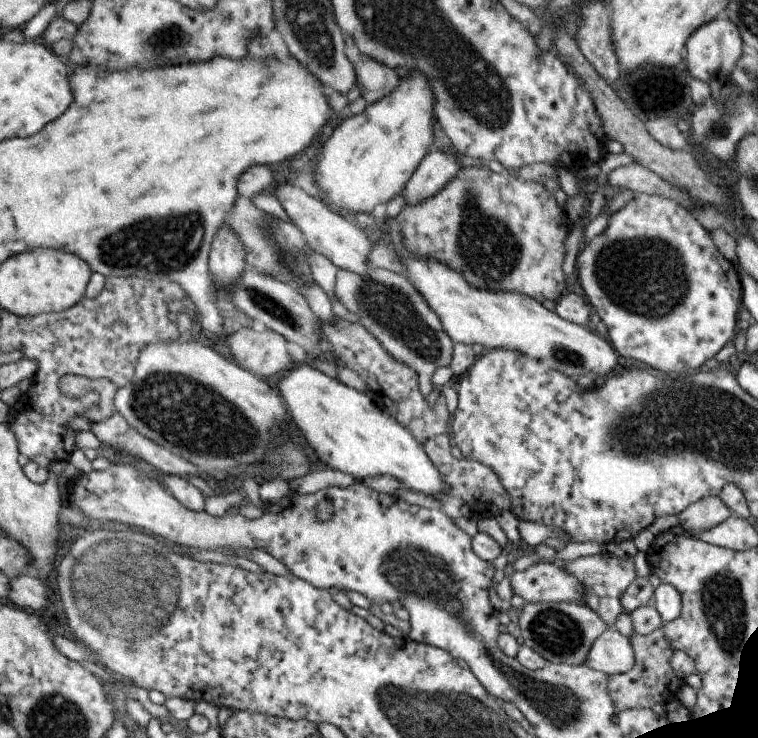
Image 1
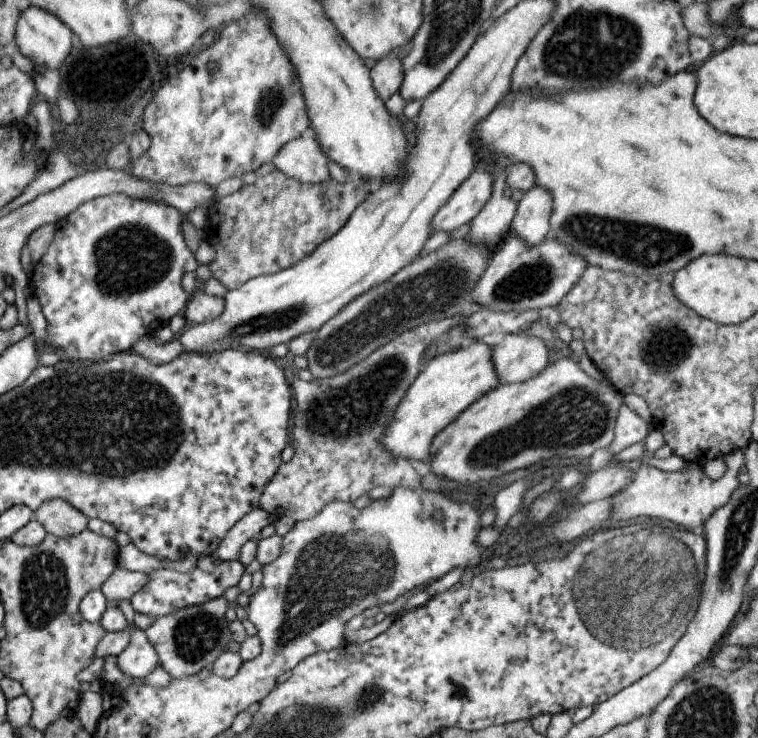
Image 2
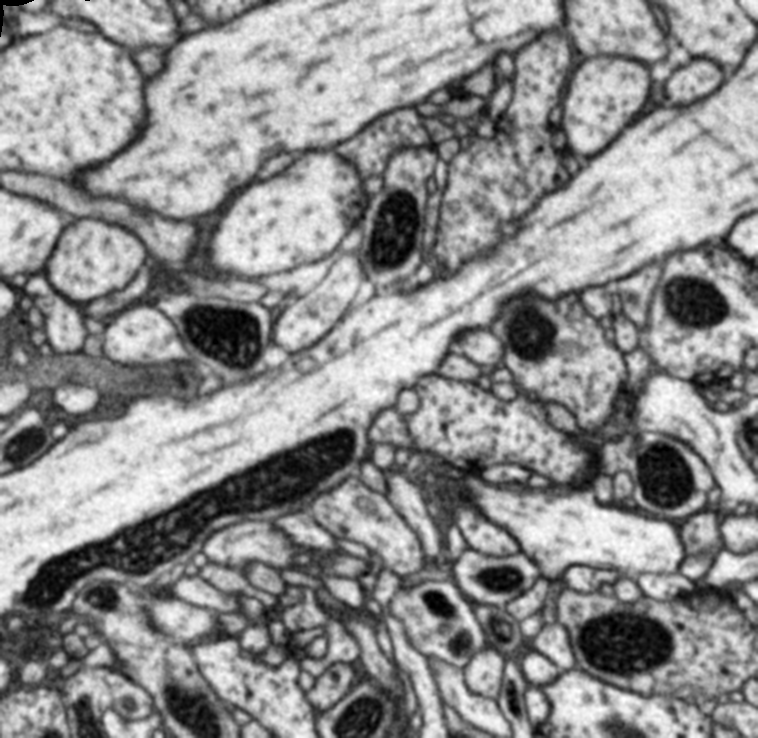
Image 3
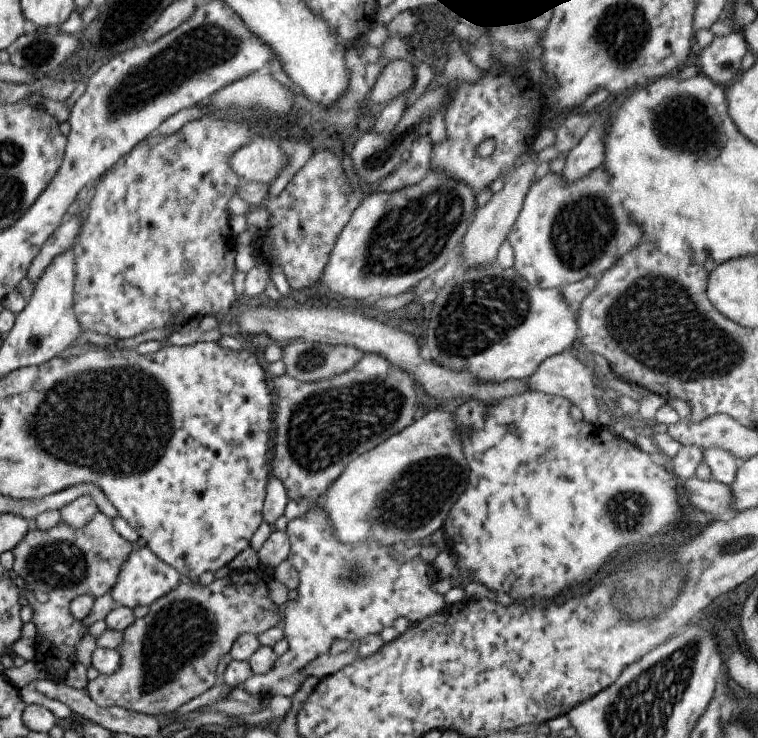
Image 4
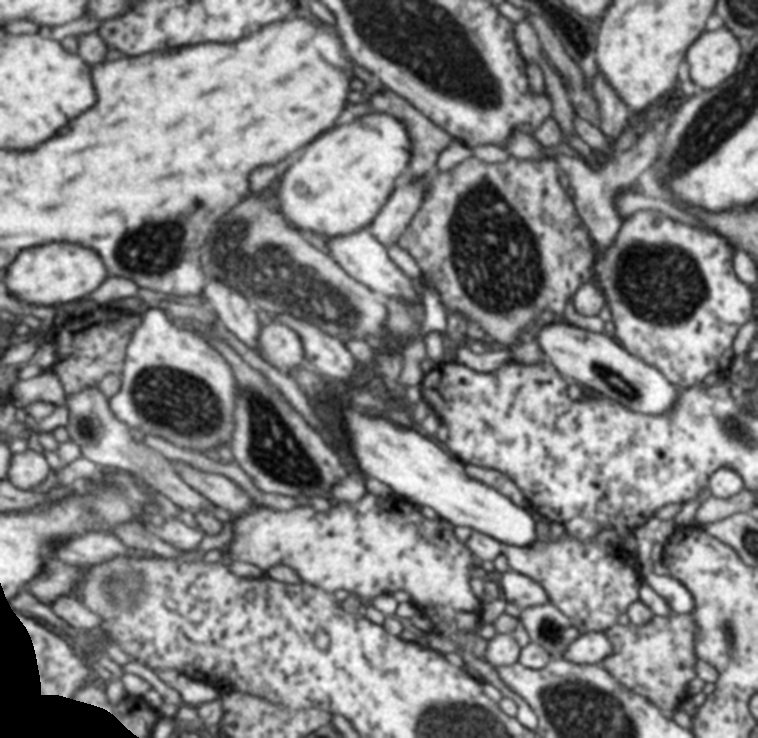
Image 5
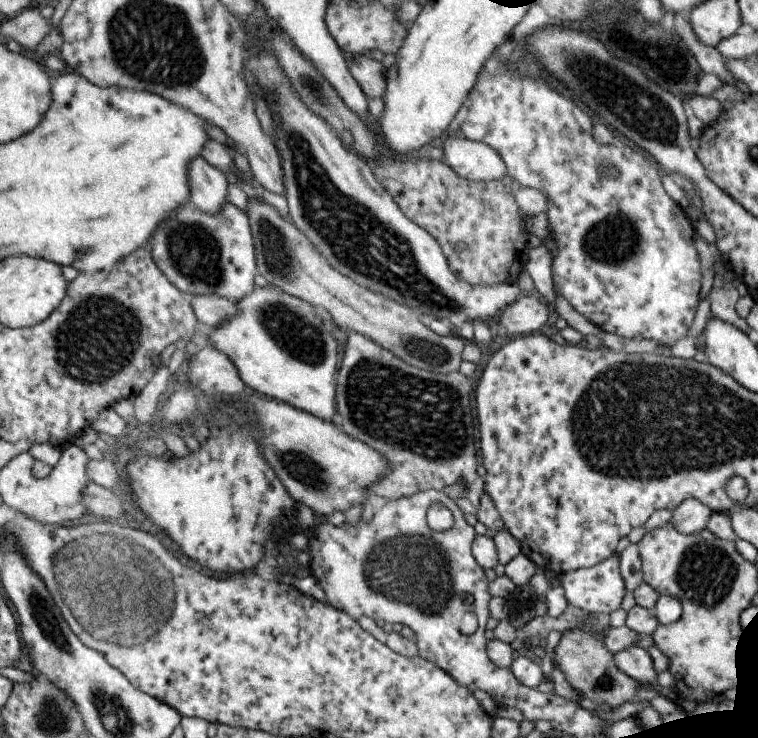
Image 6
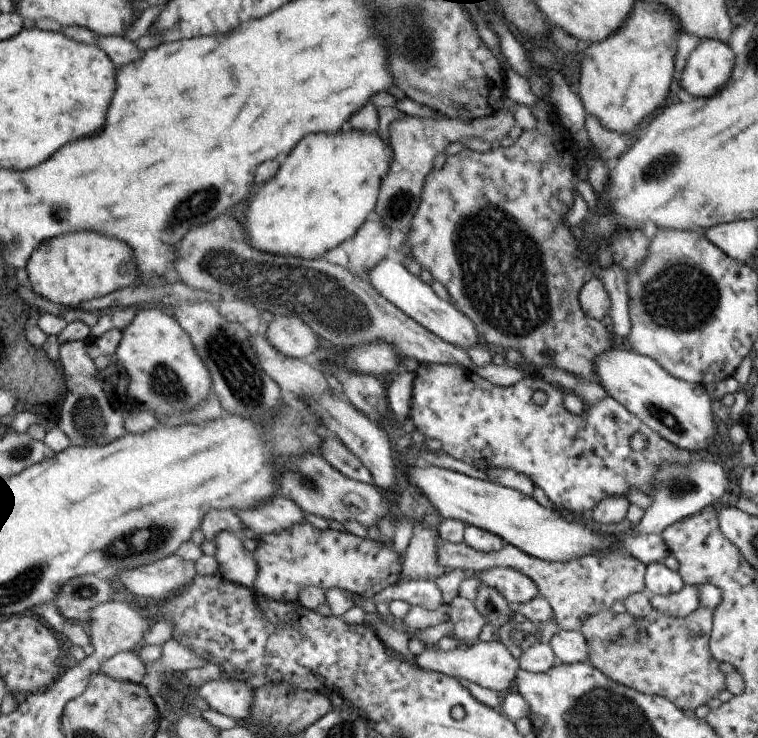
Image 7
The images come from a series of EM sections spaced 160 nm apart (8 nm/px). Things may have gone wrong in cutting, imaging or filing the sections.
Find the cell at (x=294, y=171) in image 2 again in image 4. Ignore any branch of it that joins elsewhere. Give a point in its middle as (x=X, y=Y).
(x=260, y=160)

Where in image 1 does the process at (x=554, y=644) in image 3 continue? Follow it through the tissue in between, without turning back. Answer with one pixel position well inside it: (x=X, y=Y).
(x=611, y=653)

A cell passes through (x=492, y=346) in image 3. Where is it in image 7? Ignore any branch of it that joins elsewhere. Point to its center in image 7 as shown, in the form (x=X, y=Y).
(x=400, y=287)

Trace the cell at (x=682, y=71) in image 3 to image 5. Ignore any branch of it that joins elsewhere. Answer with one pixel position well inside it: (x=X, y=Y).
(x=712, y=59)

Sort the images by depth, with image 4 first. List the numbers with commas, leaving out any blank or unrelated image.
4, 6, 2, 1, 5, 7, 3

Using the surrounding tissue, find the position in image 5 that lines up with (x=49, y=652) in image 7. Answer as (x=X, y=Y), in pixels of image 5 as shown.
(x=49, y=652)

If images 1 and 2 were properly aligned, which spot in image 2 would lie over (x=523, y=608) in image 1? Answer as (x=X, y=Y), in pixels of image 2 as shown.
(x=234, y=608)

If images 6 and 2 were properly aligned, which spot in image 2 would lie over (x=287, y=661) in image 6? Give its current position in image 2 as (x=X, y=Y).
(x=470, y=661)

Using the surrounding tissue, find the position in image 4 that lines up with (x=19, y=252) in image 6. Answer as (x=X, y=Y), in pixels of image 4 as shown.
(x=738, y=252)

